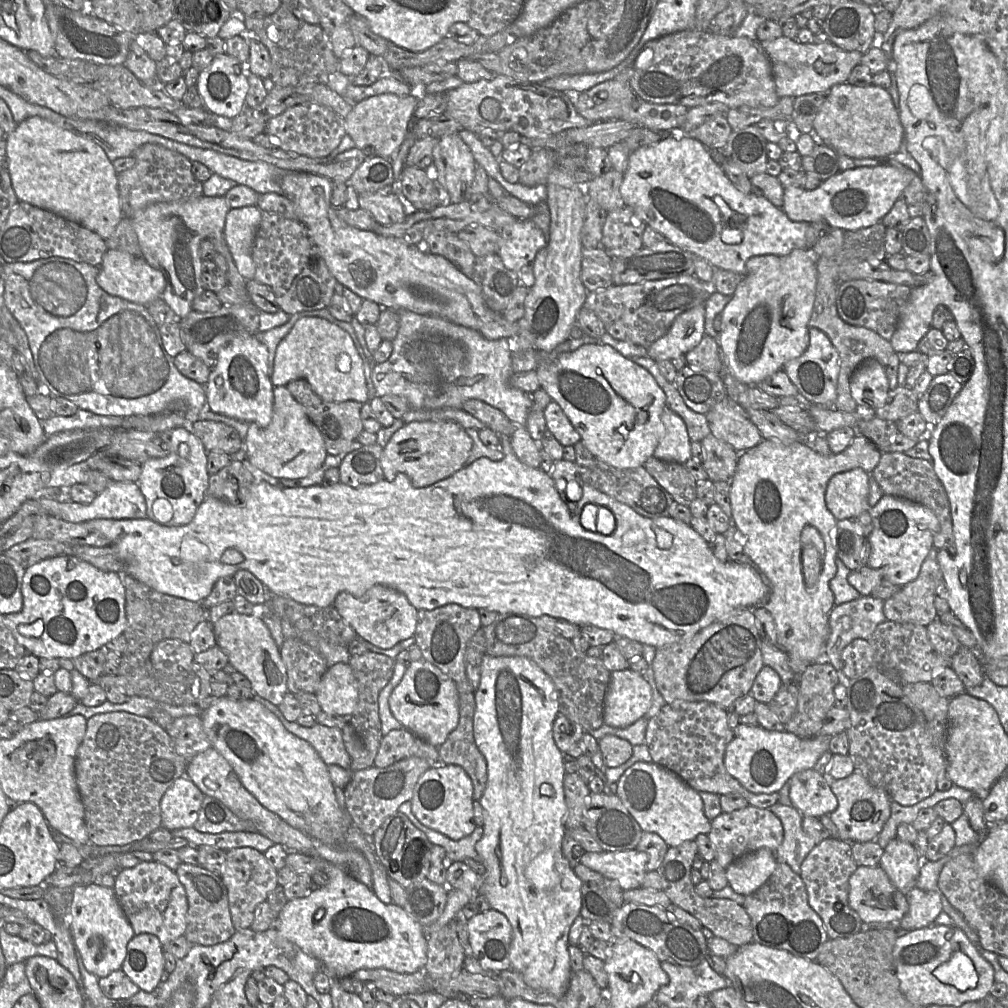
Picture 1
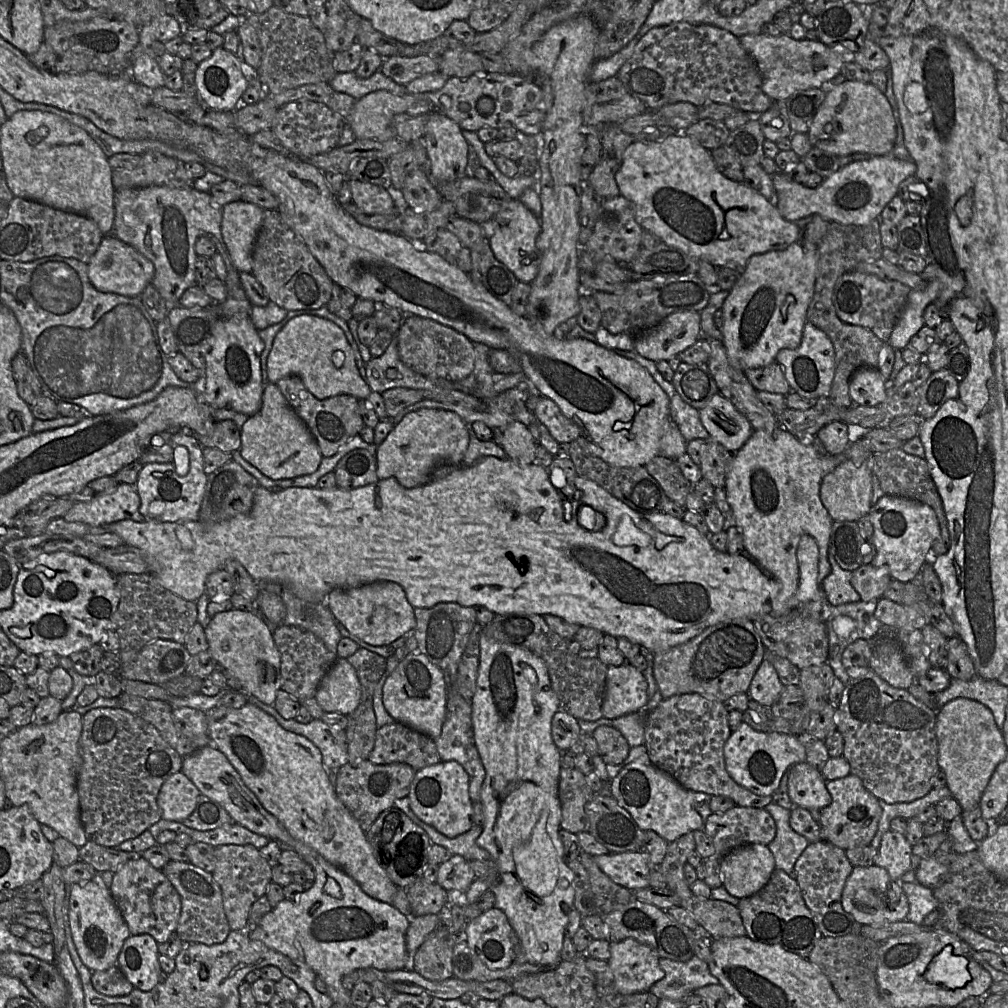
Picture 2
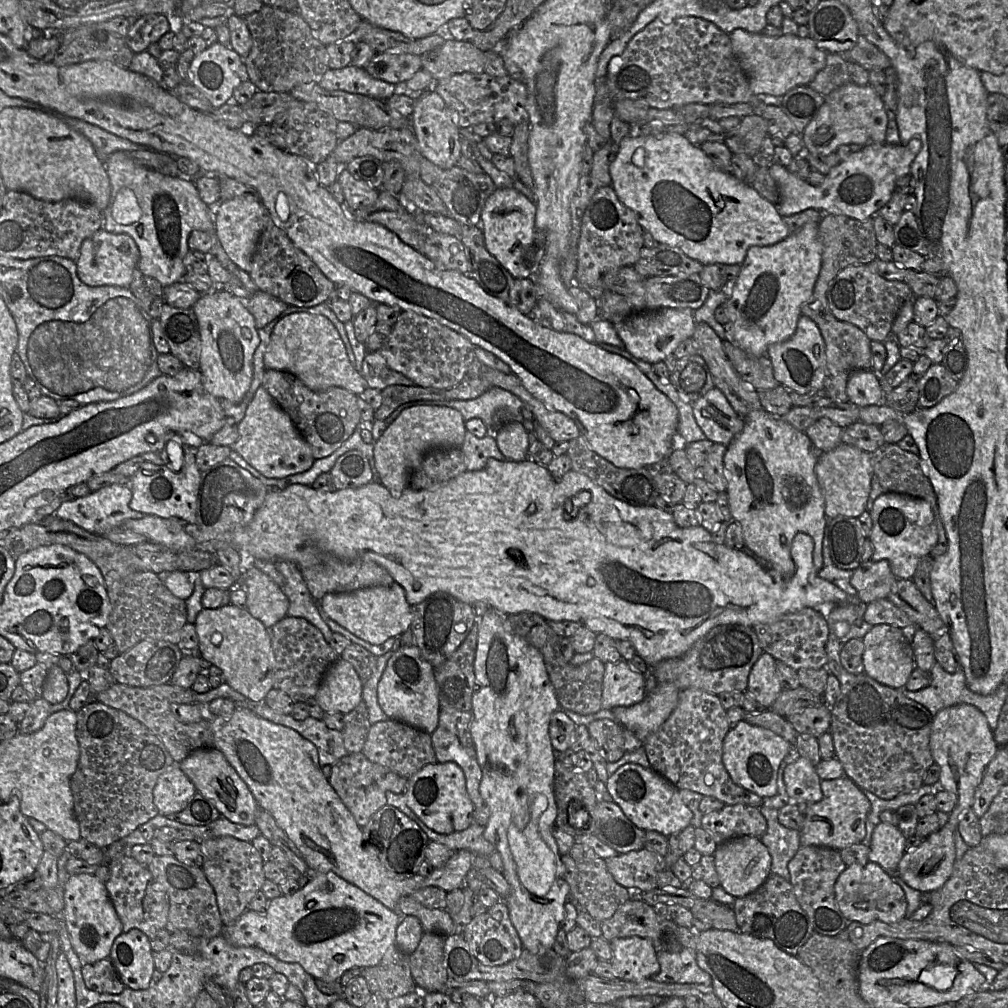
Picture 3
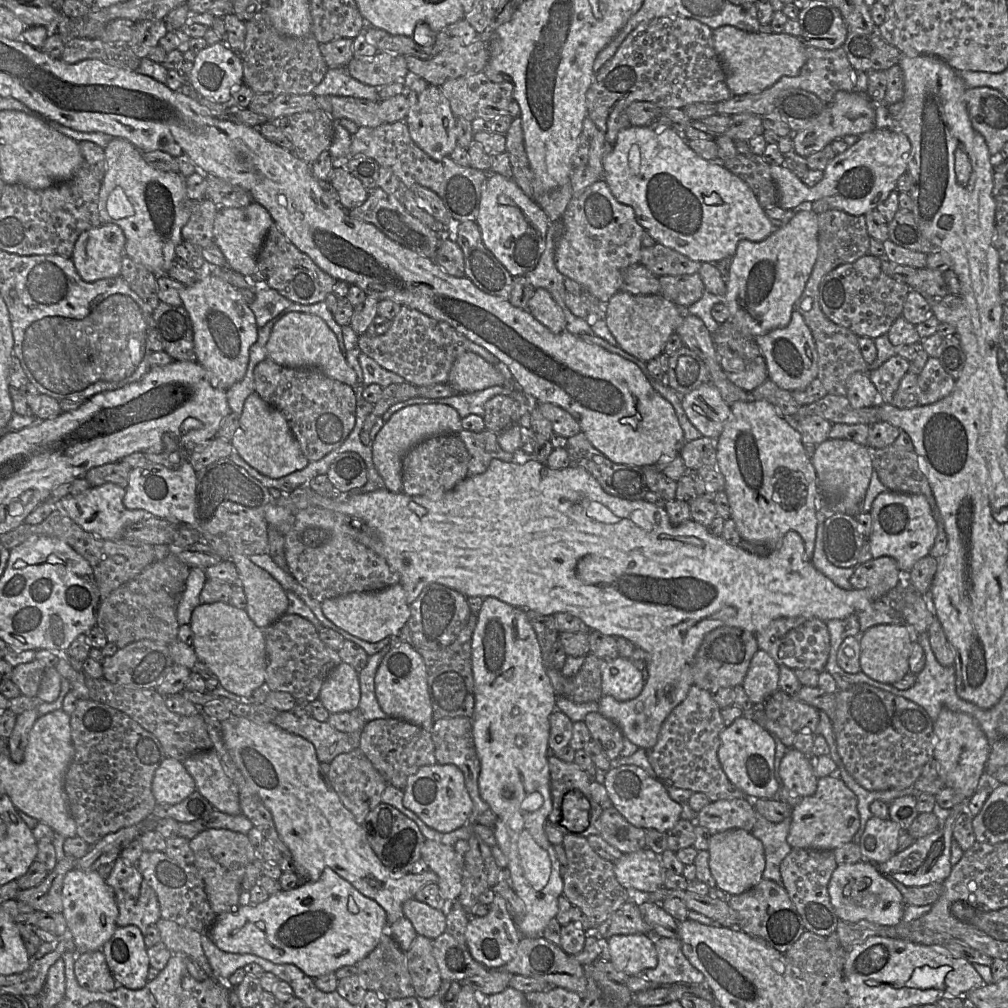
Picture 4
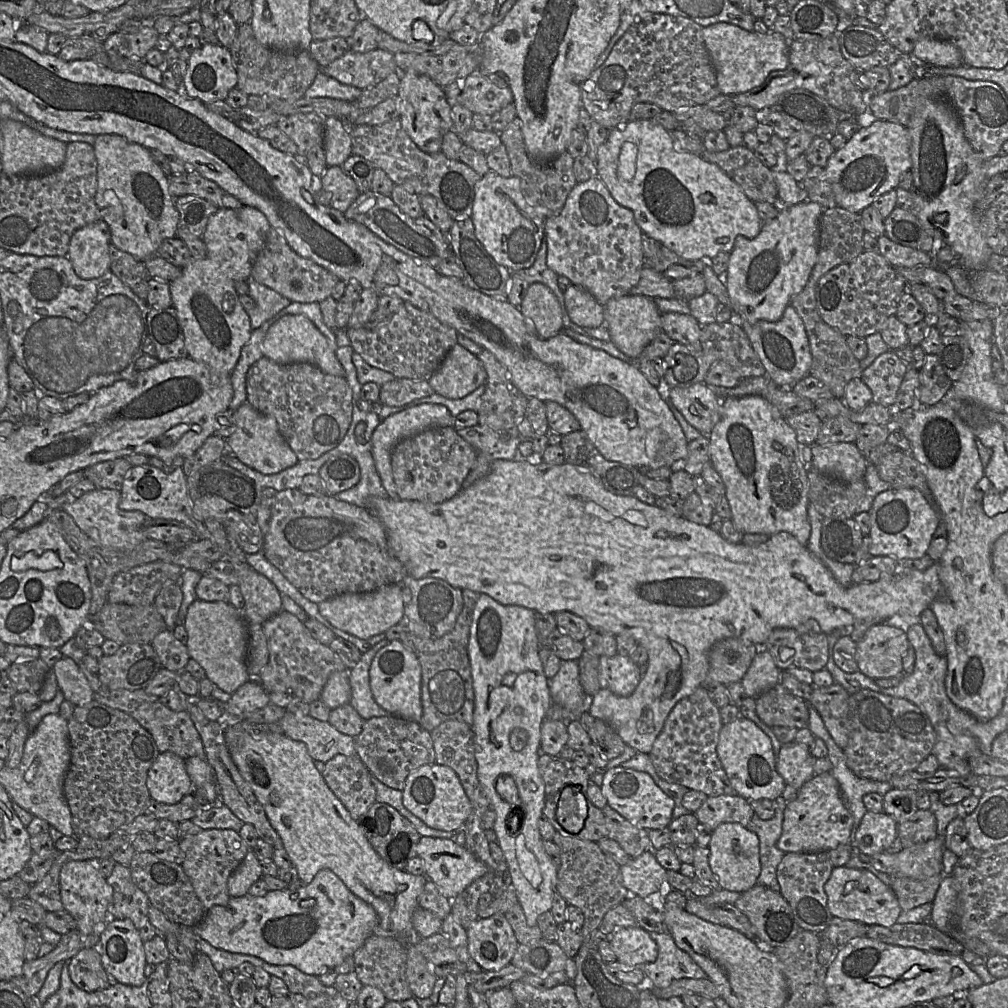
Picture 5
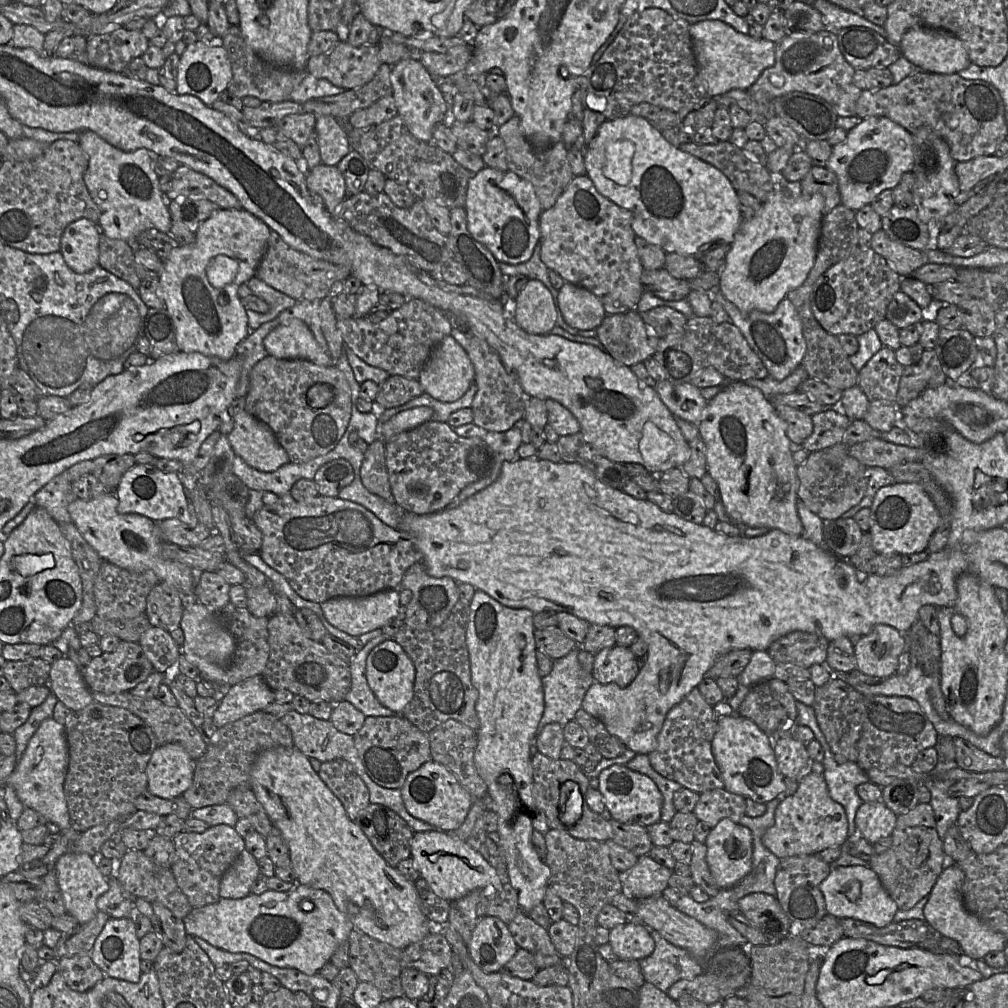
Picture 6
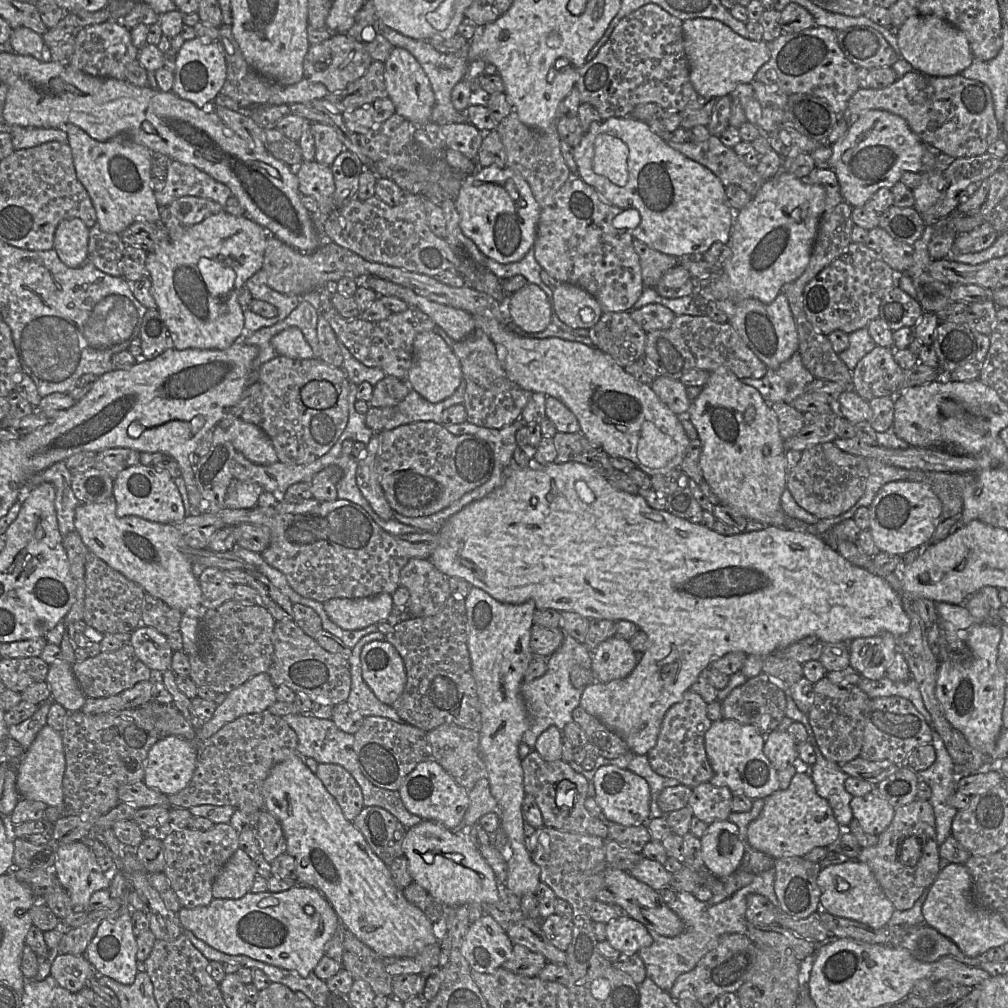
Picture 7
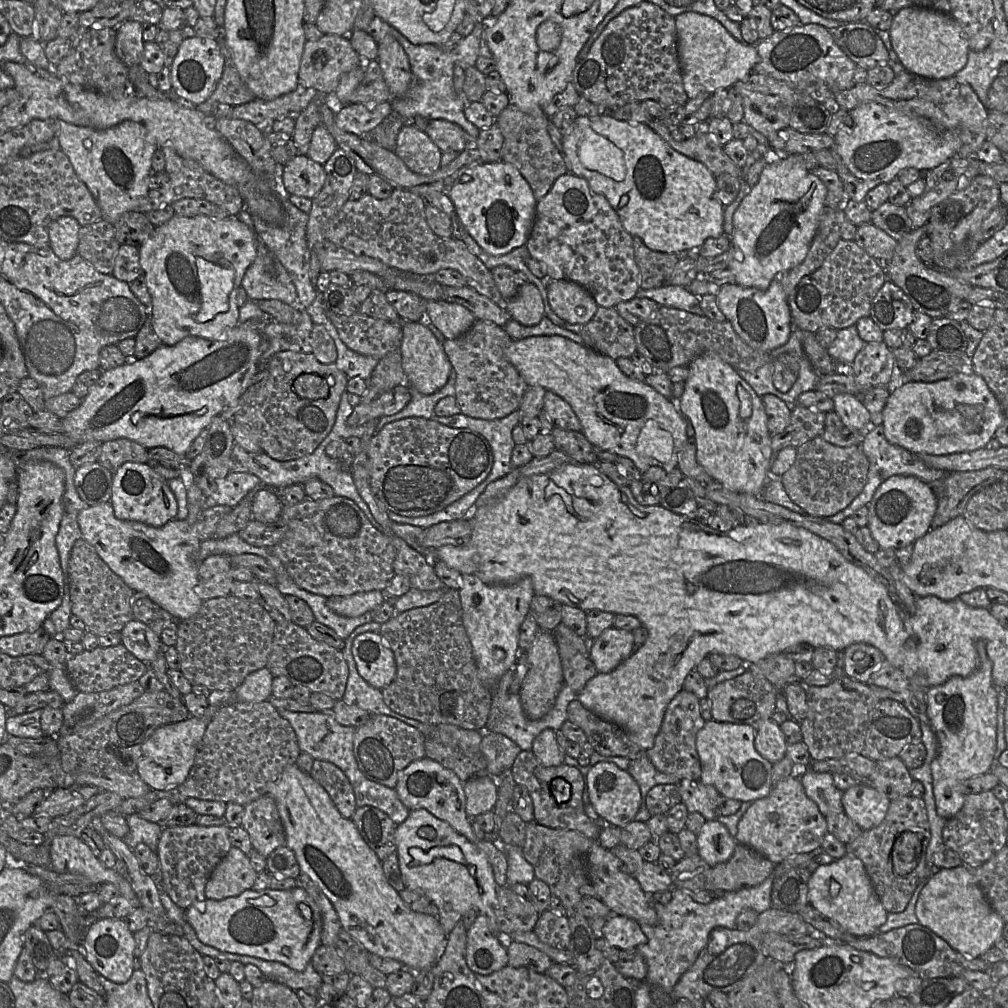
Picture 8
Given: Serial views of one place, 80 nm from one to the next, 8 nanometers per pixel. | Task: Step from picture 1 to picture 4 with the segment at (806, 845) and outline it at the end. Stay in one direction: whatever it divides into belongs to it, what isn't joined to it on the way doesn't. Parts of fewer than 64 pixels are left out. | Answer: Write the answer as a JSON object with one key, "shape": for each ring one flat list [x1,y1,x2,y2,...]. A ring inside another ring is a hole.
{"shape":[[757,812,756,819,756,824,750,833,759,839,764,847,766,864,763,879,782,885,780,866,793,849,787,842,791,817,773,823]]}

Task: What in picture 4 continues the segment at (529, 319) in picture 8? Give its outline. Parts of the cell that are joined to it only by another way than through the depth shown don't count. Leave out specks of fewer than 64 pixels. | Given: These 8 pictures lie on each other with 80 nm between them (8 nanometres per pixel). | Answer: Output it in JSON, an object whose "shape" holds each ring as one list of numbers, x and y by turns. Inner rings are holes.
{"shape":[[535,289,528,301,527,311,552,333,566,331,563,311,546,289]]}

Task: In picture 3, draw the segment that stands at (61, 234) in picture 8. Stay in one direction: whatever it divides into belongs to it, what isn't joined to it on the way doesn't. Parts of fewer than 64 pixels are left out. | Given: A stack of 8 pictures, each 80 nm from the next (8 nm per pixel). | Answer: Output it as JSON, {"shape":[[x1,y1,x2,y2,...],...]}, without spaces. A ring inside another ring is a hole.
{"shape":[[100,229,83,241,80,256,76,261,77,273,80,280,88,286,111,285,129,288,138,260,139,250,129,235]]}

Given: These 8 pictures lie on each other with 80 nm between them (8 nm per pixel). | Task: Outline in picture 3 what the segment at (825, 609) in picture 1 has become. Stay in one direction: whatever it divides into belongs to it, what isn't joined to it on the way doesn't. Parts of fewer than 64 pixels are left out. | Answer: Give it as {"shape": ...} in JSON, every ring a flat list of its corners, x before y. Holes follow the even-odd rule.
{"shape":[[764,409,752,411,743,419,743,430,726,449,724,476,732,520,741,525,744,546,762,558,758,559,762,566,776,571,788,580,796,571,791,557,791,544,795,535,803,532,814,541,813,564,818,572,823,566,823,540,828,519,825,515,824,496,815,473,818,458,812,453,811,440,805,432]]}

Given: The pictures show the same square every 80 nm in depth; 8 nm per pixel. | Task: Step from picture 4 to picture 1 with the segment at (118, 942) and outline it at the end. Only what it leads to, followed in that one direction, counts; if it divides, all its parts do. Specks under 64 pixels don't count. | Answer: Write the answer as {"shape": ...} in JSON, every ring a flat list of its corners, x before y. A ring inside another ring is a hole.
{"shape":[[135,935,127,944,121,970,140,990,152,992,161,983,164,950,157,936]]}

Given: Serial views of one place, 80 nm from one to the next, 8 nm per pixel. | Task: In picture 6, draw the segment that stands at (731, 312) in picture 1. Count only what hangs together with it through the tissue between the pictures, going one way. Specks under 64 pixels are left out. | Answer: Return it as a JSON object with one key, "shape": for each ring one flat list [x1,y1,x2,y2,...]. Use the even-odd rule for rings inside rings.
{"shape":[[775,178,775,190,772,195,763,203,762,208,754,216,749,219,743,219,738,230,734,234,734,239,731,245,731,249,726,257,726,263,720,273,720,282,718,290,743,314,747,316,753,310,759,310,765,313,772,313,777,308,778,304,786,298,786,295,791,291,803,284,807,278,811,268,814,265,818,242,820,238,822,218,823,218,824,197,820,193,814,193,811,195,802,195,800,182,789,182,785,188,778,188]]}

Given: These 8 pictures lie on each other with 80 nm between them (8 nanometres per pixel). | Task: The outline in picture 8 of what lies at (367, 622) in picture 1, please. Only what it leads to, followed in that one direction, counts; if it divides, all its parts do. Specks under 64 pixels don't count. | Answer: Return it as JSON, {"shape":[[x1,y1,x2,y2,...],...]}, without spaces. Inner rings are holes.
{"shape":[[382,591,356,593,351,596,331,596,327,598,328,607,336,614,354,618,371,612,384,603,386,596]]}

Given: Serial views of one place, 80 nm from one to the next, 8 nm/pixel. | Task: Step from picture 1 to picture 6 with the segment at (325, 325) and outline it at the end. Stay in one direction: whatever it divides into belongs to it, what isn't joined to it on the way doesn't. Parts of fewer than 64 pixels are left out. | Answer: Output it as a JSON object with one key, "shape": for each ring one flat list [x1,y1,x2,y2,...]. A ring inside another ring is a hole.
{"shape":[[299,319,289,320,273,329,264,339,264,348,269,356,278,359,305,359,321,366,336,364]]}

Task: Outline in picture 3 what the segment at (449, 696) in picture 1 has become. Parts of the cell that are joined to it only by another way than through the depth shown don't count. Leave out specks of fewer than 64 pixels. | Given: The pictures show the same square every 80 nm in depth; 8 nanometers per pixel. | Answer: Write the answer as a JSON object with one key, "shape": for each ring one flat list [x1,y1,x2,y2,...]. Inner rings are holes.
{"shape":[[415,645,402,646,393,654,378,683,378,703,389,719,404,722,429,734,436,730,440,705,434,669]]}

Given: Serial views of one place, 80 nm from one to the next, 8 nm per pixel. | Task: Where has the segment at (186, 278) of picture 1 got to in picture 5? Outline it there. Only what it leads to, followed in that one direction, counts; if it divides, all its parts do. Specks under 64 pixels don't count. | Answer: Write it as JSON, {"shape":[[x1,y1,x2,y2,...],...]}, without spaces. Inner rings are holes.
{"shape":[[98,135,93,144,97,161,95,202,110,229,111,243,144,262,157,255,161,243,177,235,179,213,169,193,168,177,151,157,151,152,119,135]]}

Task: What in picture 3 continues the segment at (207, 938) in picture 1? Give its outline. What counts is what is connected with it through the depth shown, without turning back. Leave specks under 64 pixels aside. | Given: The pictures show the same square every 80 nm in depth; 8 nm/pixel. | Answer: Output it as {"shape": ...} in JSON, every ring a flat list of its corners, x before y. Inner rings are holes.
{"shape":[[155,856,147,865,153,880,162,886,169,899,166,930,170,933,183,930,198,938,214,938,222,934,224,924,213,887,203,870,178,861,174,856]]}

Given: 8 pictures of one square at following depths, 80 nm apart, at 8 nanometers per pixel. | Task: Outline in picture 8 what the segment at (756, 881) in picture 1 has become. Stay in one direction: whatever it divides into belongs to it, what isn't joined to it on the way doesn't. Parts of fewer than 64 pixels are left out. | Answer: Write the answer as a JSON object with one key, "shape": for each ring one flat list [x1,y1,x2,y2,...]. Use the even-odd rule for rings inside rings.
{"shape":[[706,820,697,834,698,854,711,866,727,862,737,844,735,837,717,820]]}

